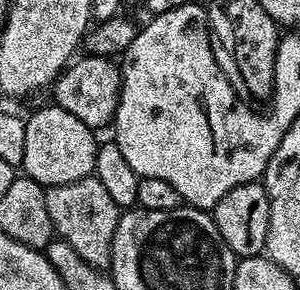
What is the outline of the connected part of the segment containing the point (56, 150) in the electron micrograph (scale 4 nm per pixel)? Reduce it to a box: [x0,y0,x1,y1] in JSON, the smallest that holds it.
[22,103,97,187]

